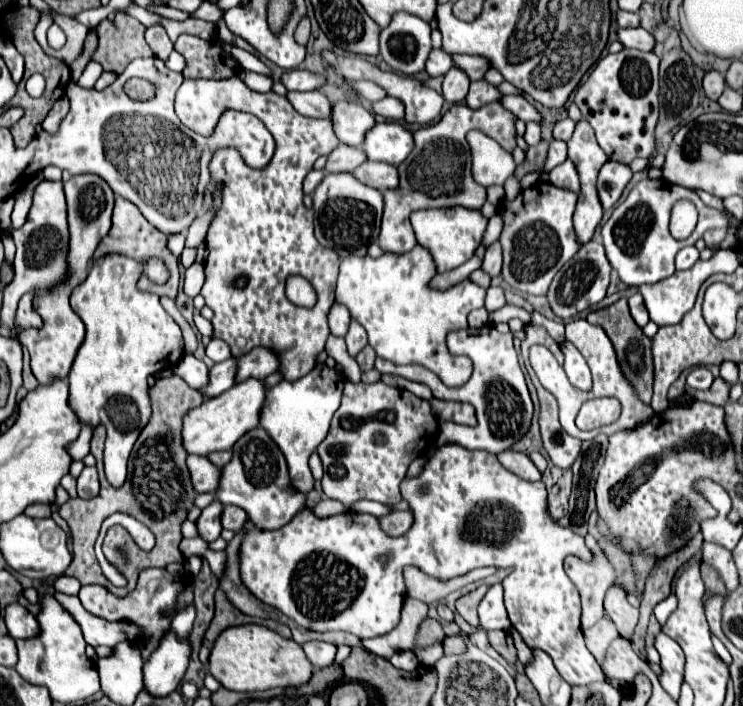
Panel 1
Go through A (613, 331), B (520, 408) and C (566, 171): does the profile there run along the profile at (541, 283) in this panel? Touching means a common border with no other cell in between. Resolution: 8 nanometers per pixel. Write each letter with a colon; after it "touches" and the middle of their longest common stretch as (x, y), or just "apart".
A: apart
B: apart
C: touches (562, 187)

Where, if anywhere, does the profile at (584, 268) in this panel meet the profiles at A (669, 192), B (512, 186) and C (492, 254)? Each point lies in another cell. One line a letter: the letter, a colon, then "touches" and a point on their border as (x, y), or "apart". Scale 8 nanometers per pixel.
A: touches (606, 254)
B: apart
C: apart

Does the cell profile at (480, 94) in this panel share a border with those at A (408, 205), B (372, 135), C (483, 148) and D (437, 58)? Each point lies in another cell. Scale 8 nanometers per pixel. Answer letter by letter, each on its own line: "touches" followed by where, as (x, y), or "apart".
A: touches (479, 107)
B: apart
C: apart
D: apart

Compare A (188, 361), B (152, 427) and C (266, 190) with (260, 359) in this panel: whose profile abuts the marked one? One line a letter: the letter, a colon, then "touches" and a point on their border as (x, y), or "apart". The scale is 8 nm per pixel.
A: apart
B: apart
C: touches (267, 350)

